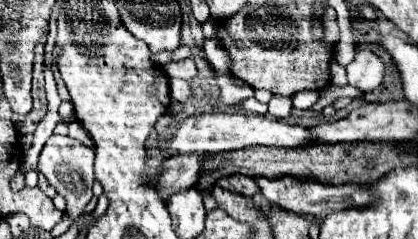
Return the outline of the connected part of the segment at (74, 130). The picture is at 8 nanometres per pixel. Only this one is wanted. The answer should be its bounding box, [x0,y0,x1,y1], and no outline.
[68,121,94,149]

